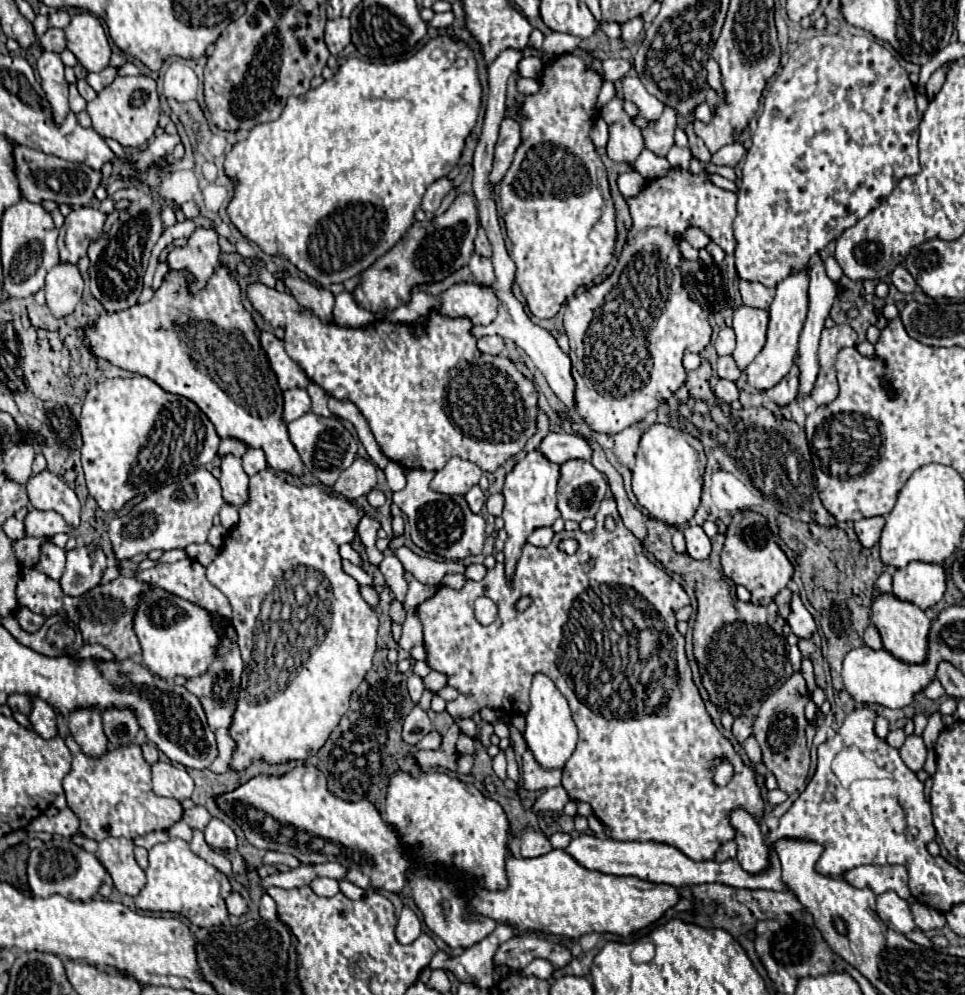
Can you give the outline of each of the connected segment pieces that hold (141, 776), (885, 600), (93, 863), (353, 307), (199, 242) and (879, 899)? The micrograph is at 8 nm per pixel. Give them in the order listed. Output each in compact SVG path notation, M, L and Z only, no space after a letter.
M66 736L66 746L72 752L72 772L64 778L64 792L68 808L78 816L78 834L102 842L108 836L138 838L150 832L168 830L184 814L184 808L174 798L162 798L152 792L150 764L142 756L138 744L120 746L102 754L102 758L90 758L82 752L74 736Z
M880 594L872 600L872 624L878 628L884 648L904 662L922 662L926 658L926 636L930 620L926 612L912 602L900 600L894 594Z
M60 836L46 842L44 848L34 848L28 858L28 886L34 896L42 898L52 894L60 894L70 900L92 898L98 892L100 884L104 882L104 874L106 870L94 854Z
M340 292L336 294L336 304L334 304L334 322L340 326L348 326L348 328L358 328L358 326L366 326L374 320L374 314L362 306L358 306L358 302L354 300L352 292Z
M196 228L194 234L188 238L186 248L176 248L168 254L168 266L172 270L190 268L194 274L194 282L190 284L190 292L198 292L206 286L206 280L212 276L214 268L220 260L220 246L218 234L214 228Z
M888 890L880 896L876 896L876 912L882 918L882 922L886 922L886 926L890 926L892 930L896 930L900 934L914 930L914 920L910 916L908 902L898 898L898 894L894 894L894 890Z

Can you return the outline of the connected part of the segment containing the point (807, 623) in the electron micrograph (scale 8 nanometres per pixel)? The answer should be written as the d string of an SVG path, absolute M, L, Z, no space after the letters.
M798 592L792 594L792 604L790 604L790 608L792 608L792 614L788 616L786 622L790 624L792 632L794 632L798 638L808 638L808 636L816 630L816 622L814 622L814 618L812 618L812 614L806 610L806 606L802 604Z

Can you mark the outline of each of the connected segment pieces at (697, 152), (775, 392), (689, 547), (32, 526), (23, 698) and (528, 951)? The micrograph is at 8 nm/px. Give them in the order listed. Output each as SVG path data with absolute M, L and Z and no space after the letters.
M688 121L686 134L688 137L688 148L692 155L703 162L711 162L712 155L703 141L694 134L693 122L691 121Z
M794 364L792 370L788 372L786 378L782 378L782 382L778 382L778 386L772 386L766 396L776 404L776 406L786 406L790 402L794 402L798 392L798 366Z
M694 524L694 526L684 528L684 536L686 536L686 552L694 560L708 558L708 554L710 554L710 538L702 530L702 526Z
M30 510L24 520L28 536L54 536L54 534L70 534L72 526L58 514L58 512L44 512L44 510Z
M12 694L6 704L8 704L10 710L14 710L14 712L18 710L18 712L22 712L22 714L26 714L26 716L28 716L28 712L30 712L30 698L28 698L26 694Z
M518 934L518 938L510 938L510 942L504 942L498 948L494 962L510 968L524 968L534 958L546 958L552 966L562 968L572 960L572 954L570 948L562 946L560 940L554 942L550 938L538 938L536 934Z

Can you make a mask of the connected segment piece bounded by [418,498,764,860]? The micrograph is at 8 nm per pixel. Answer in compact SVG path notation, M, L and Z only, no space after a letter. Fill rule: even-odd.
M614 498L610 500L604 500L598 514L596 514L596 528L592 532L582 532L582 530L576 530L576 532L560 532L560 534L554 534L552 542L544 548L536 548L536 546L530 546L526 544L522 548L522 554L520 554L520 560L516 564L516 570L514 570L514 576L508 580L506 574L504 574L504 564L496 564L492 570L488 570L488 574L480 580L480 582L472 582L468 580L466 586L462 590L452 590L452 588L446 588L446 586L440 586L436 590L436 594L432 598L428 598L426 602L422 602L418 606L418 616L420 616L420 622L424 626L424 648L426 648L426 654L428 654L428 664L432 666L432 670L438 670L438 672L444 672L450 676L450 686L454 686L460 696L454 700L454 702L448 702L446 710L454 716L454 720L458 718L470 718L474 712L478 712L482 706L490 706L490 708L498 708L502 710L504 714L524 714L530 706L528 702L528 690L530 690L530 682L532 682L532 676L536 672L544 672L548 674L554 684L558 686L558 690L566 696L568 704L570 704L570 710L572 710L572 716L574 716L574 722L578 726L578 734L580 734L580 740L578 740L578 746L574 750L574 754L570 756L570 760L566 762L564 766L564 776L562 776L562 786L568 790L568 794L572 796L572 800L584 800L592 806L594 810L594 816L612 830L612 838L614 840L636 840L636 842L662 842L662 844L668 844L668 846L674 846L678 848L680 852L684 852L688 858L692 860L712 860L716 850L726 844L728 840L734 840L734 828L730 826L730 812L732 810L746 810L748 814L754 816L756 822L762 822L764 818L764 798L762 798L762 792L760 792L760 786L756 782L758 774L752 766L746 766L742 762L742 758L738 756L738 752L734 750L732 742L714 726L710 714L706 712L706 706L704 706L704 700L692 680L692 670L690 670L690 664L688 664L688 658L686 658L686 650L684 650L684 636L678 632L676 628L676 618L674 618L674 612L676 608L682 608L686 604L690 604L690 598L688 594L684 592L684 588L672 580L670 574L666 574L662 568L658 568L654 562L650 562L644 554L644 546L642 546L642 540L636 538L622 522L618 510L616 510L616 502ZM606 516L612 516L614 522L616 522L616 528L610 532L604 528L604 520ZM564 538L576 538L580 548L576 554L568 556L566 552L558 550L558 542L564 540ZM478 596L486 596L486 598L492 598L492 602L498 606L498 616L492 624L488 626L482 626L476 616L474 616L474 600ZM520 596L530 596L532 598L532 606L526 608L524 612L518 612L514 610L514 602L520 598ZM720 762L730 762L734 766L734 776L732 780L726 784L726 786L718 786L714 782L714 770Z

